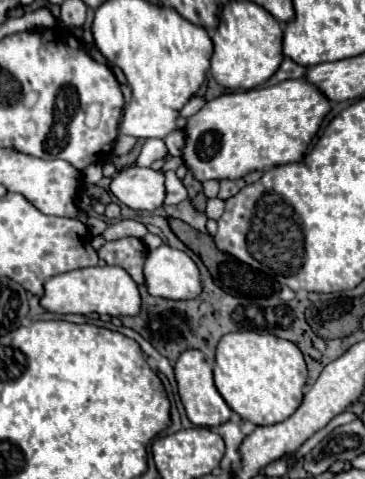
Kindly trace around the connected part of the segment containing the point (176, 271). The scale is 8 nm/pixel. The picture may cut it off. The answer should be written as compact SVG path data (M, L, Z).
M170 245L150 251L144 265L148 293L164 299L194 299L202 293L202 279L196 263Z

